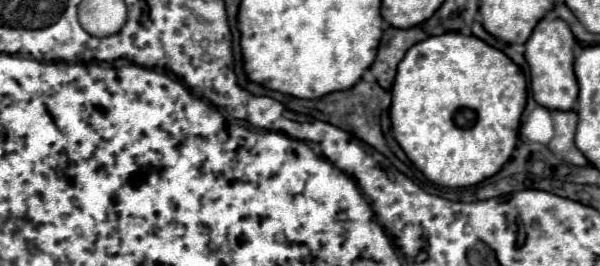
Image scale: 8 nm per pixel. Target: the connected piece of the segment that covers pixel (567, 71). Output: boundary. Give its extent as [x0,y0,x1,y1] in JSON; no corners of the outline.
[525,18,579,110]

